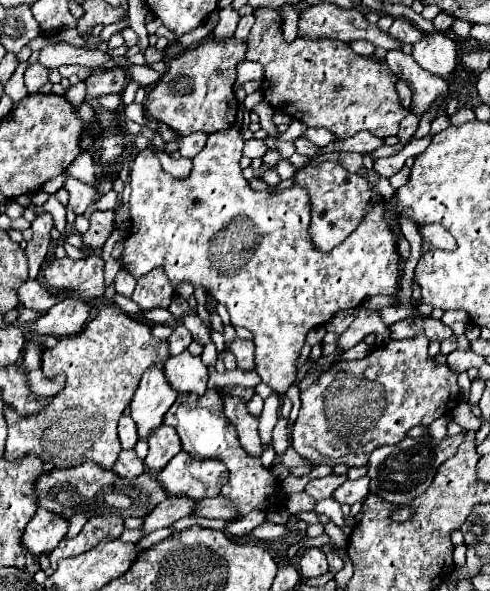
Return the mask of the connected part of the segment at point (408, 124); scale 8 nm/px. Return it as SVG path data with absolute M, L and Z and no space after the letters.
M409 105L407 109L409 109L409 113L407 113L407 117L403 119L401 129L399 129L399 133L397 133L397 137L399 137L401 143L407 143L407 141L409 141L409 137L417 131L417 125L419 125L419 119L421 119L421 115L415 115L415 111L411 111L411 105Z

